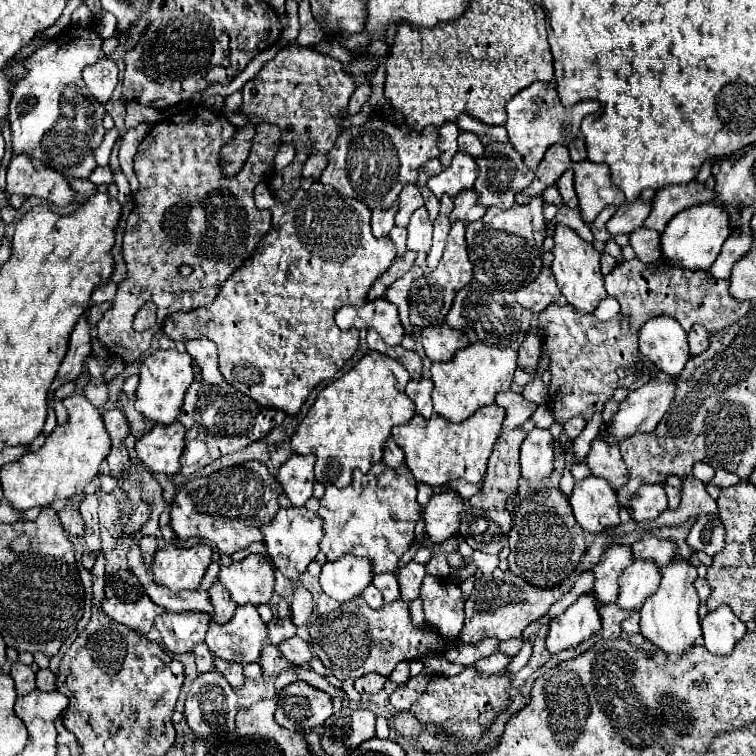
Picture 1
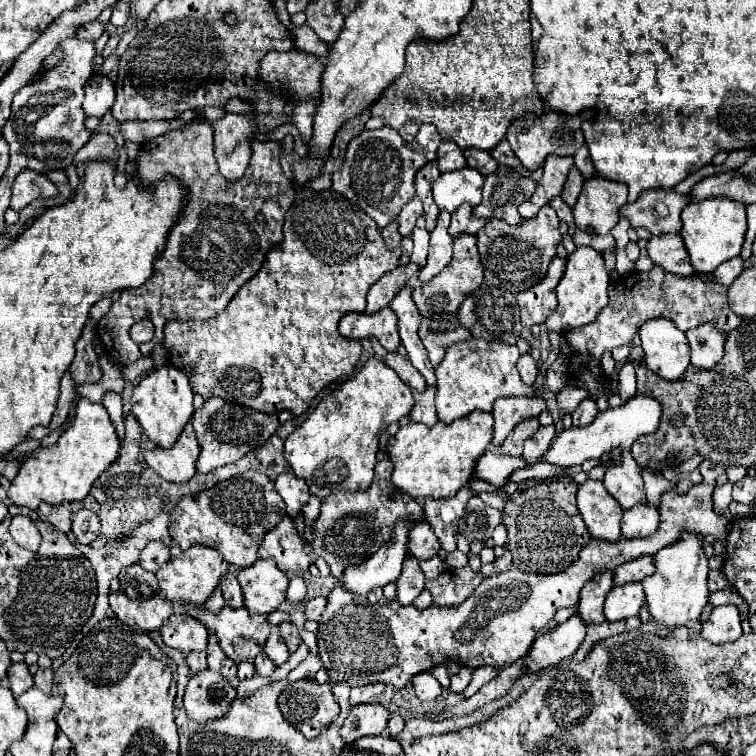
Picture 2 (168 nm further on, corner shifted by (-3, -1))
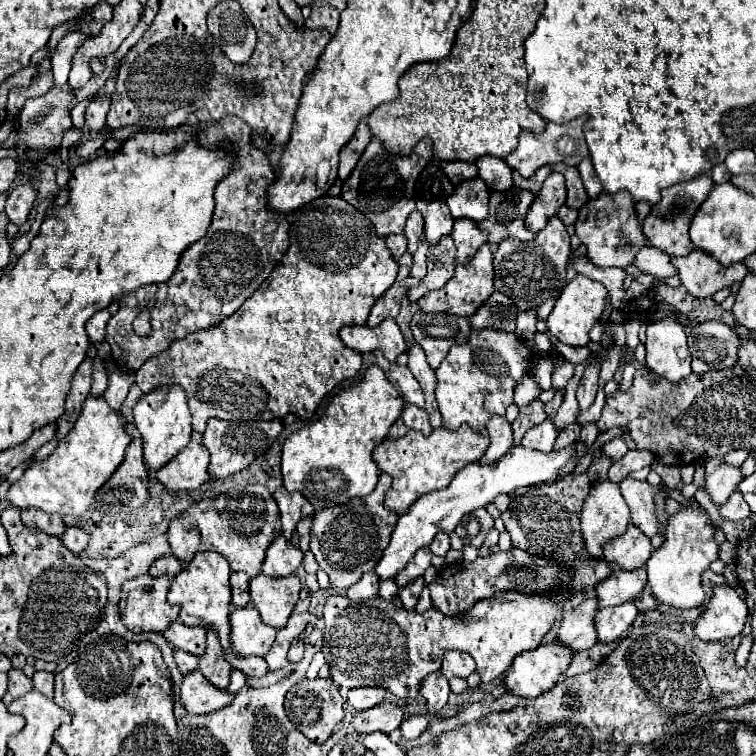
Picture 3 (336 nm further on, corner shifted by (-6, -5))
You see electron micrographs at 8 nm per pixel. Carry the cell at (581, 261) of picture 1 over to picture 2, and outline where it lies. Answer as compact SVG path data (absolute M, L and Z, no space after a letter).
M577 247L565 261L565 273L557 285L559 305L551 317L547 317L545 325L549 331L565 331L569 327L583 327L593 323L601 309L607 305L607 287L609 273L605 269L603 255L593 247Z

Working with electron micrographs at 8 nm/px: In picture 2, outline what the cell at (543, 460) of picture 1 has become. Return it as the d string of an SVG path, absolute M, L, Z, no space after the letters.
M553 425L539 427L539 431L525 441L525 445L523 445L523 459L529 465L537 465L541 461L541 457L547 453L547 449L551 447L553 435L555 435L555 427Z

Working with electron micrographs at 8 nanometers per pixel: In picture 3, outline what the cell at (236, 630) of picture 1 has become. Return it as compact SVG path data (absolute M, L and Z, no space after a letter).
M256 607L234 609L230 615L232 623L232 647L242 655L266 655L276 639L276 629L262 623Z

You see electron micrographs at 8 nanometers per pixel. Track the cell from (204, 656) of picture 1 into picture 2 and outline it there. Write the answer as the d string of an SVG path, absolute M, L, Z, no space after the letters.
M191 651L191 653L185 655L185 659L187 659L189 669L191 669L193 673L199 673L199 671L207 669L207 661L205 661L205 653L203 653L203 651Z

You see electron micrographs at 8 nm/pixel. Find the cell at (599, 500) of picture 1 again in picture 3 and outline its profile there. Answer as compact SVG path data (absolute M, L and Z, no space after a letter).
M612 481L592 485L582 509L582 537L586 555L602 559L602 545L626 531L630 523L628 505L620 487Z

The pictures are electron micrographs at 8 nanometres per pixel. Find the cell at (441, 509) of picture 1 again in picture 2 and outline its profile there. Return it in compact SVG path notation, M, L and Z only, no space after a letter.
M423 519L421 523L415 523L415 527L409 531L409 553L413 553L417 559L431 559L439 549L441 543L437 541L429 521Z

